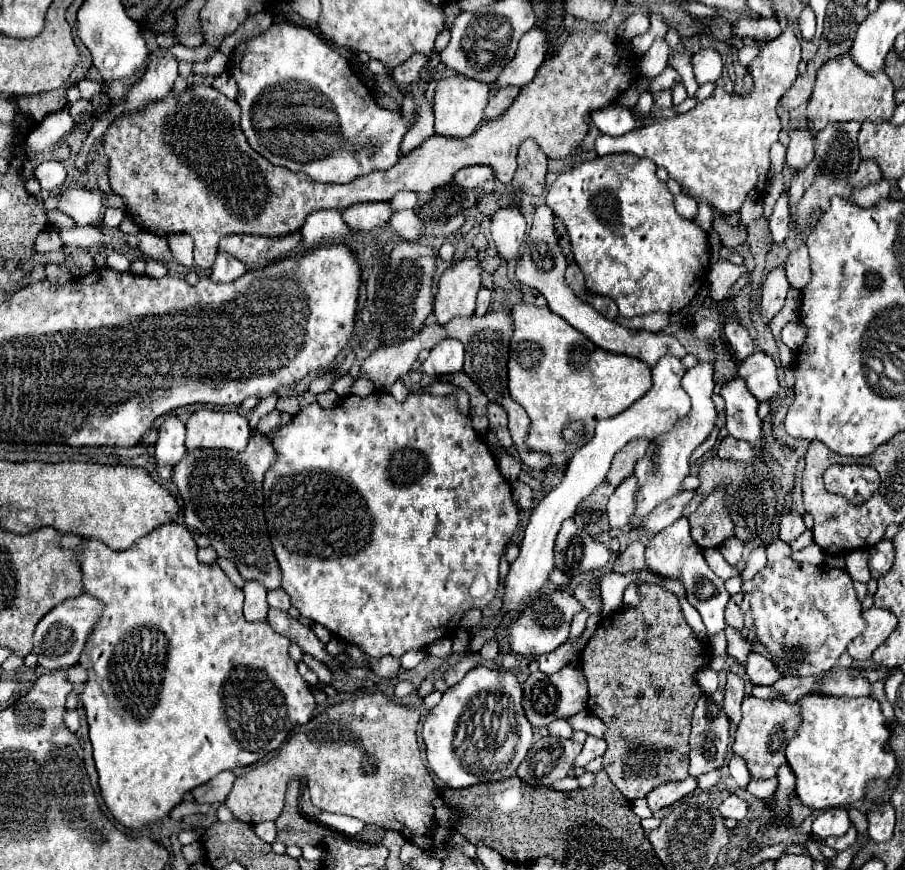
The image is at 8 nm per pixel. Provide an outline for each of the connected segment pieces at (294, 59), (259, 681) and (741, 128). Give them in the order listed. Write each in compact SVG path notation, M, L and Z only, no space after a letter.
M279 23L279 25L271 25L263 35L259 37L253 37L241 45L237 45L229 57L229 63L227 63L227 71L235 77L237 85L239 85L239 97L237 97L237 103L241 105L241 129L243 133L247 135L247 141L249 145L261 153L269 163L273 165L281 165L281 167L287 167L289 171L293 173L307 173L313 181L319 181L319 183L351 183L353 179L357 177L363 177L363 175L369 175L373 171L387 171L391 169L397 161L399 161L399 147L401 147L401 141L403 137L407 135L407 131L413 127L415 119L413 117L405 117L401 111L389 111L389 109L383 109L379 105L373 103L369 91L365 89L365 85L357 79L357 75L351 71L347 59L343 59L339 53L335 53L331 49L331 45L327 45L319 35L315 35L311 29L307 27L299 27L299 25L293 25L293 23Z
M169 523L169 525L157 527L157 531L149 533L145 539L139 539L127 551L113 551L97 539L85 539L81 549L77 551L77 563L83 573L85 593L99 599L105 605L103 615L91 629L87 637L87 645L79 657L79 665L89 673L85 689L81 693L81 703L87 715L87 723L89 723L89 737L93 743L93 759L99 773L101 797L105 805L109 807L109 811L113 813L113 817L129 829L137 829L137 827L143 827L147 823L167 817L169 811L177 803L181 803L187 791L207 783L221 771L231 771L235 767L247 767L261 761L267 753L279 749L279 745L287 739L289 731L295 725L305 725L315 717L317 703L315 703L313 691L309 683L299 675L297 663L289 657L291 641L275 633L265 621L255 621L255 623L245 621L243 611L241 611L243 591L227 579L227 575L219 569L219 565L199 563L197 551L199 547L191 531L181 523Z
M787 19L787 31L779 35L775 41L765 43L759 49L759 55L748 66L748 72L753 77L753 93L749 97L739 97L727 93L723 87L717 87L713 97L699 103L685 115L677 115L667 121L657 121L653 125L641 127L637 131L611 137L601 135L595 141L597 155L613 155L613 153L633 153L637 157L653 159L655 165L663 165L669 171L669 177L675 179L683 193L693 199L703 199L711 209L719 211L721 215L737 213L745 199L753 197L757 193L757 187L761 183L761 191L765 189L767 173L771 167L769 159L769 147L777 141L777 135L781 131L781 119L777 115L777 103L785 95L785 91L793 85L797 79L797 65L801 63L801 43L793 31L793 21Z

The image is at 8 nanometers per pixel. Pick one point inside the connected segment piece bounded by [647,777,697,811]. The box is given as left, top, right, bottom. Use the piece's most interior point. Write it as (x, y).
(664, 795)

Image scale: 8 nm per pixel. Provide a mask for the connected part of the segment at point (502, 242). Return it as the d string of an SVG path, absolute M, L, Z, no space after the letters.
M517 207L499 209L491 217L491 239L499 255L507 261L517 259L521 255L521 243L525 241L527 221Z

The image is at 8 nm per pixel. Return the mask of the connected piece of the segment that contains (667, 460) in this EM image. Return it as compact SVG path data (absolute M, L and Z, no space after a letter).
M701 361L701 363L697 363L695 367L691 367L685 373L681 385L683 385L685 393L691 399L691 411L681 421L677 421L675 427L669 433L657 437L655 443L651 443L647 455L637 461L635 477L639 481L639 497L637 497L637 511L633 513L633 519L629 521L631 527L635 527L637 523L641 523L641 519L649 511L653 511L653 507L657 503L663 503L665 499L677 495L683 479L689 473L689 457L691 457L691 453L717 427L717 411L715 411L715 405L713 405L713 387L715 387L713 371L715 371L713 369L713 361Z

